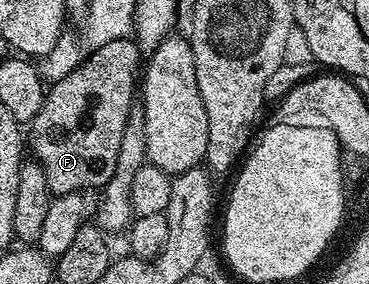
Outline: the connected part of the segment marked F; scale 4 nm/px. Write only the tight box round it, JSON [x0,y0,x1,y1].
[28,38,140,196]

